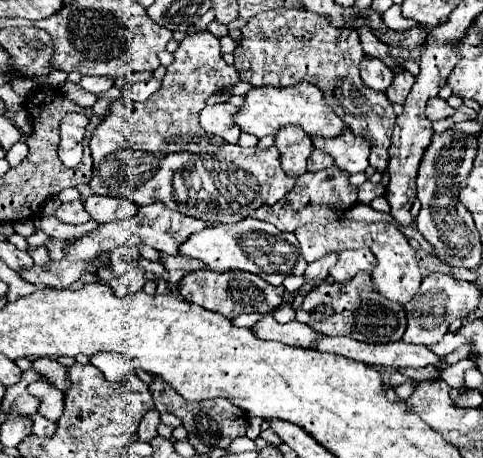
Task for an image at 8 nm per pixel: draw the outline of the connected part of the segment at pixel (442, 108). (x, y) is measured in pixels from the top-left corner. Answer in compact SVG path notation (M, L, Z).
M433 97L433 99L429 99L429 103L427 103L425 115L427 115L429 121L439 121L439 119L443 119L443 117L453 115L453 111L451 111L451 107L449 107L443 99Z

